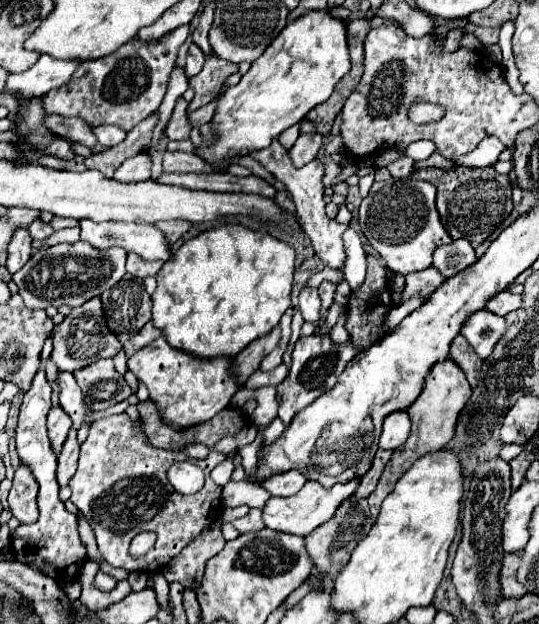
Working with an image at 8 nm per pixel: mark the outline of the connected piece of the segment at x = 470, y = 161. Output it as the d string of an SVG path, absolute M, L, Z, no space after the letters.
M486 137L474 151L470 151L468 155L462 155L456 159L458 165L466 165L466 167L488 167L488 165L496 165L498 155L506 149L506 145L498 139L498 137Z

